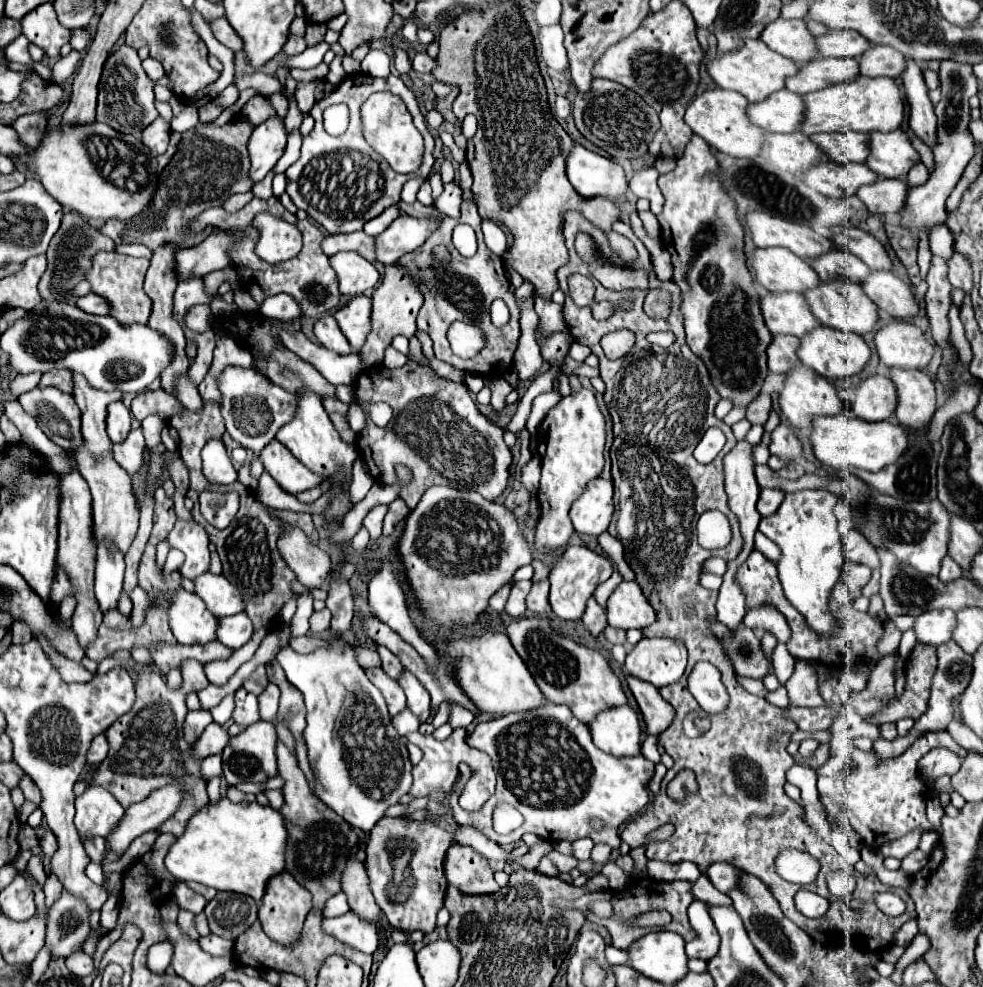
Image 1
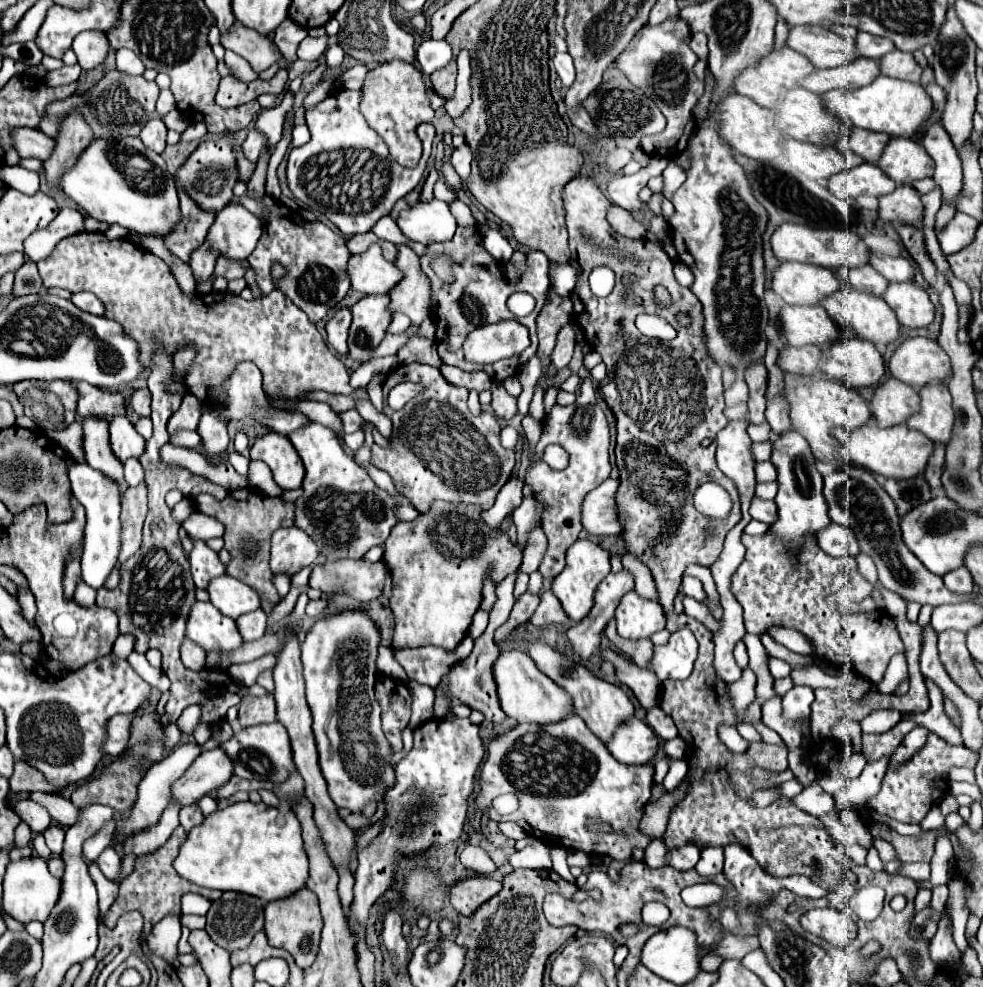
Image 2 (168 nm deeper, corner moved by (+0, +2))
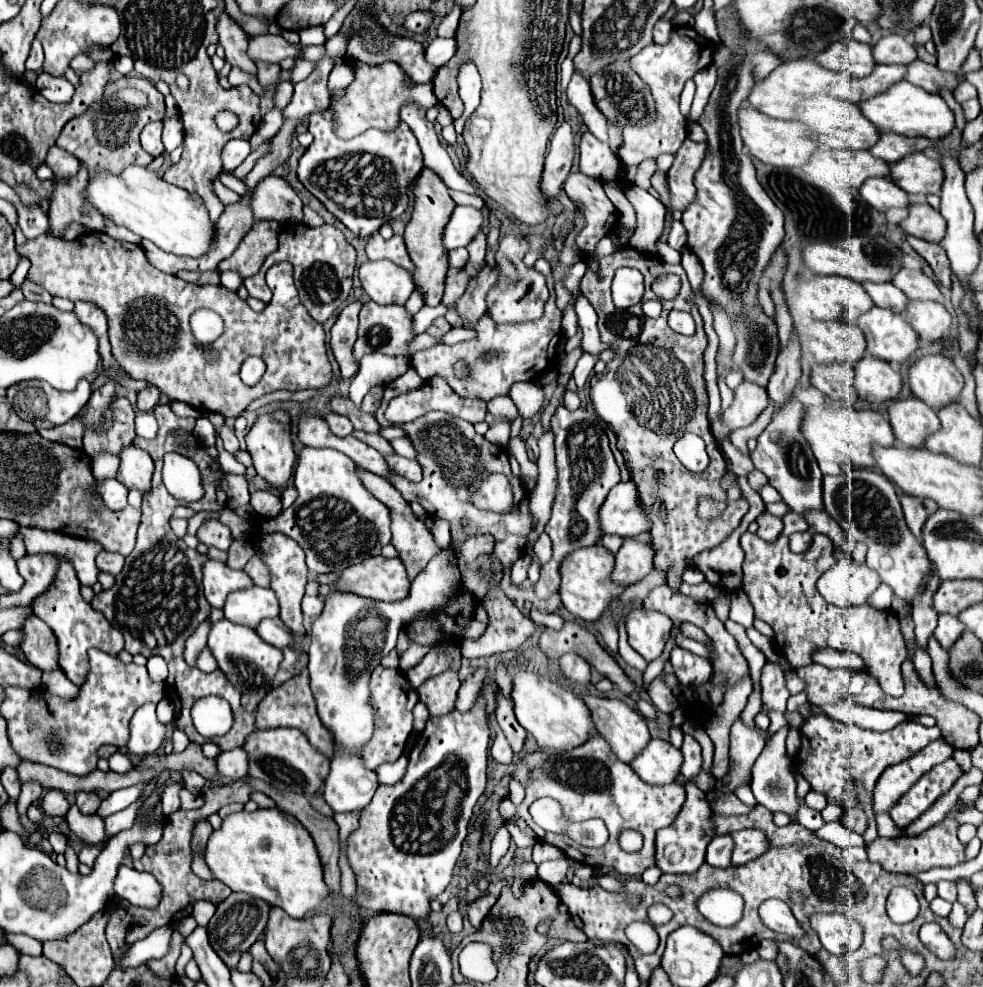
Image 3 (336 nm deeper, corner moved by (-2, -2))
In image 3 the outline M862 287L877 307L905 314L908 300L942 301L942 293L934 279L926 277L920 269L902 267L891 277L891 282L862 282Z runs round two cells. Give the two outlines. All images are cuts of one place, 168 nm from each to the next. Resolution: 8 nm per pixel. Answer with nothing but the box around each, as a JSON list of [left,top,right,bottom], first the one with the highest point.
[[891,267,942,301],[861,281,909,314]]

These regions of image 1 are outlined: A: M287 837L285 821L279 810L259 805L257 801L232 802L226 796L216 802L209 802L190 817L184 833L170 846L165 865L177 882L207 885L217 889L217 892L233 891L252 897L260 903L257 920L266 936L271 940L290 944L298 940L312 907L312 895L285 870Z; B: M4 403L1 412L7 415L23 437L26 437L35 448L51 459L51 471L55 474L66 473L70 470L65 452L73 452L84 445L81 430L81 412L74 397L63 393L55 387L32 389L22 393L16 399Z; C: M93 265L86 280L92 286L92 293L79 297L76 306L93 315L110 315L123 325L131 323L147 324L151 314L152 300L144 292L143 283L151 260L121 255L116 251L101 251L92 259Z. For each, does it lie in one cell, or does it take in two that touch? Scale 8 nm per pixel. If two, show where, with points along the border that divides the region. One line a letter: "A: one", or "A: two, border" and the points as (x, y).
A: two, border (284, 871), (273, 875), (266, 882), (260, 902)
B: two, border (16, 399), (33, 417), (37, 426), (65, 451)
C: two, border (92, 292), (96, 292), (107, 301), (110, 307), (110, 314)

